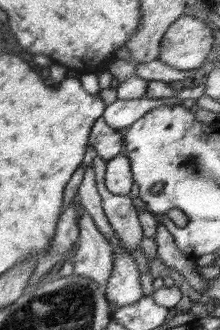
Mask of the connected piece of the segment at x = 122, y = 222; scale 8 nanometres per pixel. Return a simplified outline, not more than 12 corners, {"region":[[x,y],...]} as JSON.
{"region":[[92,163],[102,208],[130,254],[140,249],[143,230],[128,195],[105,186],[107,163]]}

